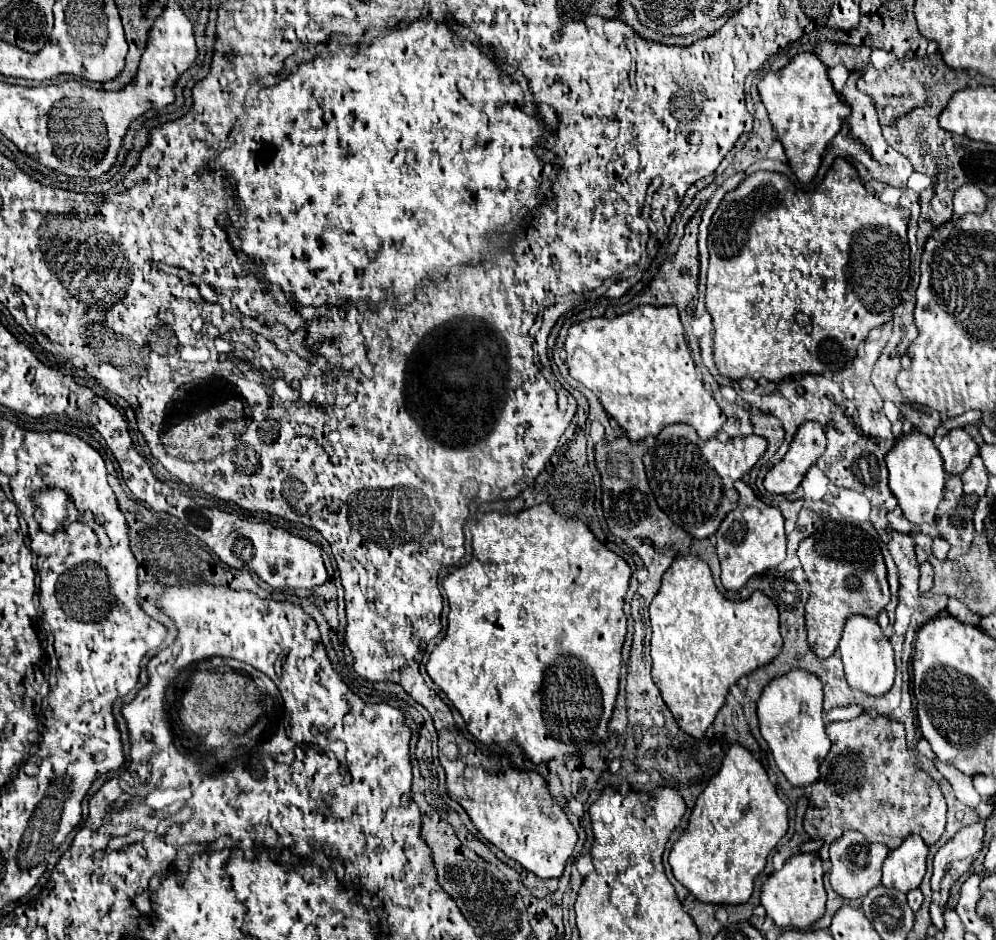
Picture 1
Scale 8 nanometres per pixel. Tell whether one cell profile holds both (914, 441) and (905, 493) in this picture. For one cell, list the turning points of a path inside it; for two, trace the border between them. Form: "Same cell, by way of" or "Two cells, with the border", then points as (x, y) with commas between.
Same cell, by way of (903, 486)

